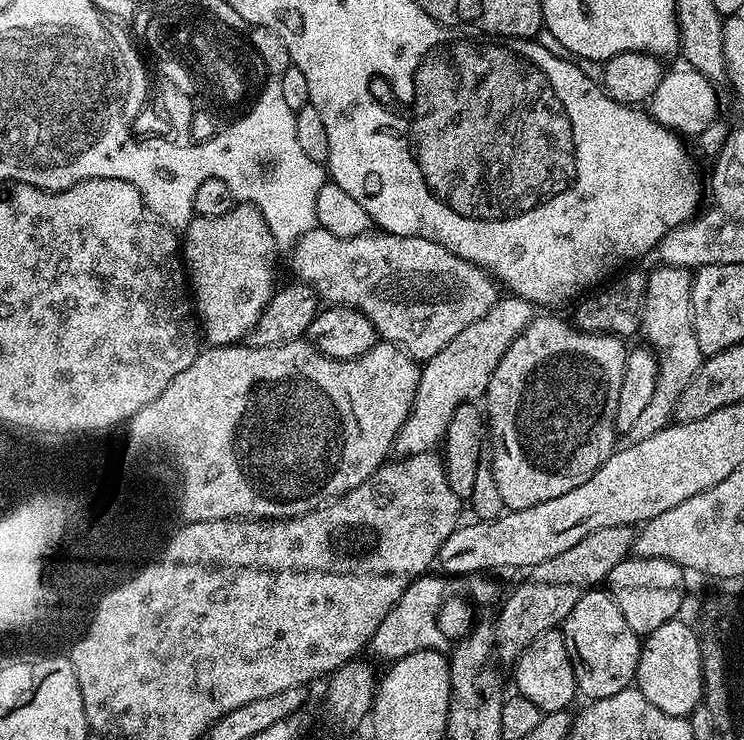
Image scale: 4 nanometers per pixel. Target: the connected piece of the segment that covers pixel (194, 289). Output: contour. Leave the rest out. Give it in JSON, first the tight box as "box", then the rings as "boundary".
{"box":[182,202,278,346],"boundary":[[[240,202],[218,218],[196,216],[186,225],[183,232],[182,259],[187,279],[190,281],[190,292],[194,297],[194,312],[198,317],[203,339],[212,346],[241,343],[254,326],[254,322],[258,322],[262,310],[266,310],[272,293],[278,287],[278,281],[276,281],[278,249],[270,234],[270,226],[266,226],[257,208]]]}

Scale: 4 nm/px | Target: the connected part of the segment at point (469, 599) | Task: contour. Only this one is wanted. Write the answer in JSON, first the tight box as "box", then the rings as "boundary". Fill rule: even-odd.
{"box":[370,574,501,662],"boundary":[[[425,574],[421,576],[420,579],[415,580],[413,584],[404,591],[402,598],[398,598],[398,602],[392,607],[390,614],[386,614],[386,618],[382,618],[382,626],[378,626],[378,630],[374,630],[370,652],[373,652],[378,659],[395,662],[401,660],[406,654],[417,652],[418,650],[426,650],[427,648],[433,648],[435,652],[444,652],[445,649],[449,647],[448,640],[452,640],[451,642],[459,642],[472,631],[474,627],[472,615],[474,615],[479,608],[488,608],[496,599],[498,599],[497,601],[501,599],[500,588],[491,580],[491,575],[432,575],[433,574]]]}

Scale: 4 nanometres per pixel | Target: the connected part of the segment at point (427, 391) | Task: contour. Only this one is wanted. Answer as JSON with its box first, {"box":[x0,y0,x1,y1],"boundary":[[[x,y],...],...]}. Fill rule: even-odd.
{"box":[394,294,534,457],"boundary":[[[511,294],[501,295],[496,305],[486,310],[478,322],[470,322],[470,326],[455,338],[450,338],[438,354],[423,361],[412,409],[396,435],[394,452],[397,457],[433,451],[443,441],[450,418],[454,418],[454,410],[463,404],[479,401],[479,396],[481,399],[487,393],[490,378],[498,362],[502,362],[502,354],[506,354],[510,342],[526,330],[532,319],[534,306],[529,300]]]}

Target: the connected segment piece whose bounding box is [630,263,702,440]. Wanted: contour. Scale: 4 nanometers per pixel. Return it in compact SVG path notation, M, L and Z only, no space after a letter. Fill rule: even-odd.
M661 263L659 267L647 273L648 281L639 331L639 335L644 336L643 343L656 353L656 359L660 361L658 382L654 386L654 398L650 398L649 404L638 417L638 422L634 422L630 433L632 440L650 438L650 434L658 434L658 430L668 427L673 419L678 398L696 377L696 371L702 363L698 338L692 329L693 273L689 269L665 263Z

